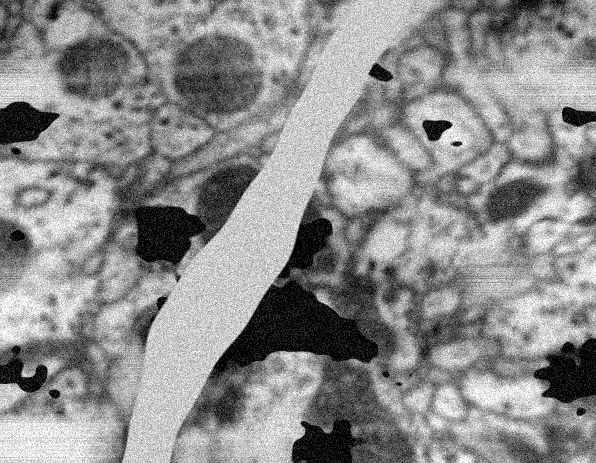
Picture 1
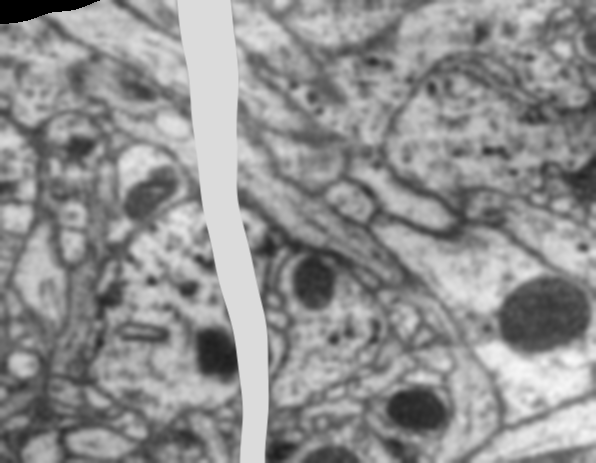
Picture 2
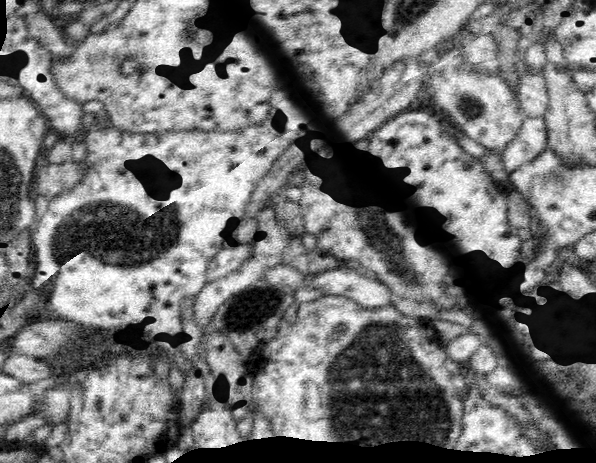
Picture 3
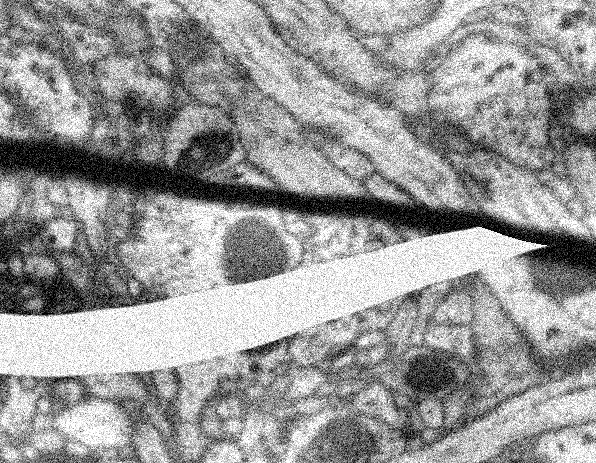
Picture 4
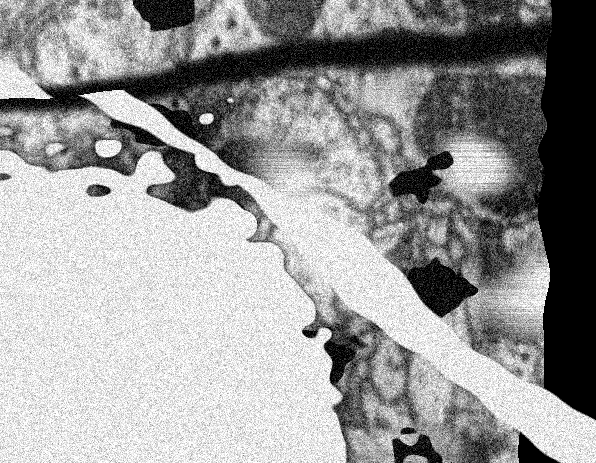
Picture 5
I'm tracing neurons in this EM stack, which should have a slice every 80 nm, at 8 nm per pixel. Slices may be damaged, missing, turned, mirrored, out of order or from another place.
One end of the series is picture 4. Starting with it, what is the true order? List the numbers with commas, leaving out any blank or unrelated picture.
4, 2, 5, 3, 1

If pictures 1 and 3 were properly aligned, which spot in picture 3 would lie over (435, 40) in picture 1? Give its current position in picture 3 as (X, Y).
(467, 34)

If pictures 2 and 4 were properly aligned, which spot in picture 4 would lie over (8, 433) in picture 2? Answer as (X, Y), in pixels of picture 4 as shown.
(43, 306)

